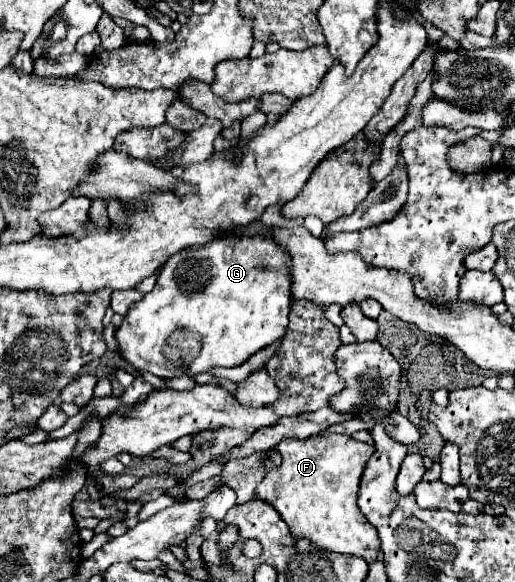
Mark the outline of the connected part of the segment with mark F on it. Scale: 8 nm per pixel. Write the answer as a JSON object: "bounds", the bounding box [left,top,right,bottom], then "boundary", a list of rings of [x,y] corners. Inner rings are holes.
{"bounds":[253,434,379,564],"boundary":[[[315,434],[309,440],[283,440],[277,448],[283,454],[283,464],[263,478],[253,498],[271,504],[287,522],[293,538],[307,538],[321,550],[359,556],[367,564],[373,564],[379,552],[379,538],[375,526],[369,524],[357,506],[357,492],[375,448],[355,442],[345,434]]]}

